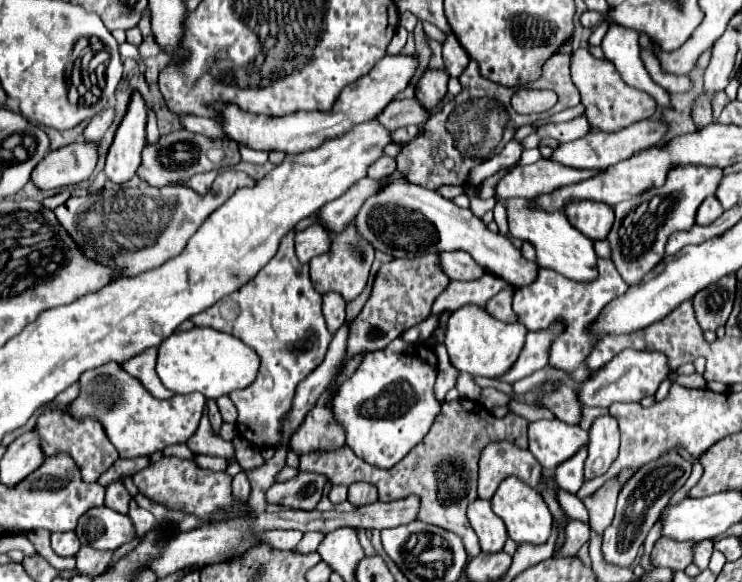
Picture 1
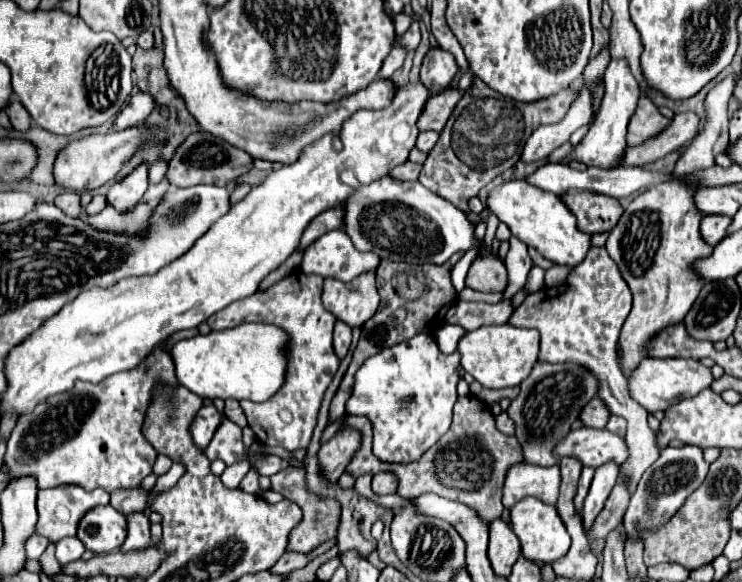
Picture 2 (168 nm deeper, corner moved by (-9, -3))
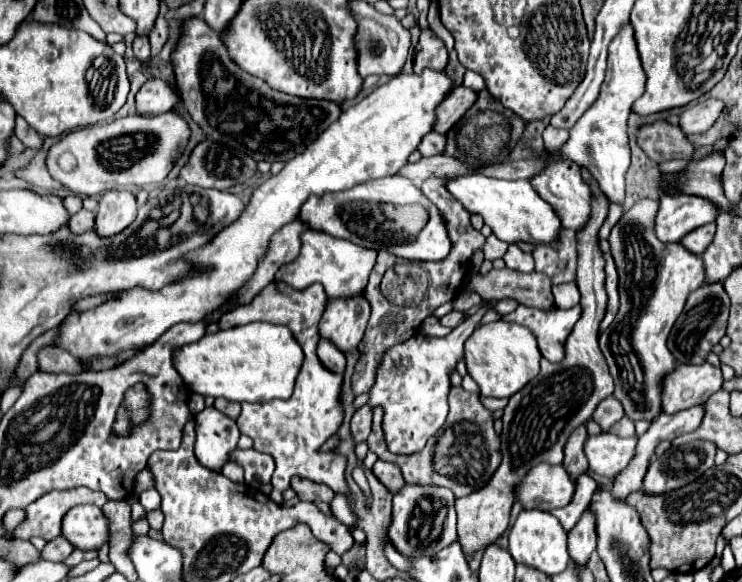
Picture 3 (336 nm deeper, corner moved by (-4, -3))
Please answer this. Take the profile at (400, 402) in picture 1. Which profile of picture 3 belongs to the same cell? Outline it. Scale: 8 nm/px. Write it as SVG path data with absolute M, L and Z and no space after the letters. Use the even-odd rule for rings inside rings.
M486 302L476 314L466 318L458 328L454 328L444 338L416 334L408 342L394 346L384 354L382 368L376 376L376 384L370 390L370 406L384 408L384 436L388 450L394 454L412 454L426 446L428 438L440 430L448 414L448 390L450 390L450 372L456 368L456 362L464 356L464 342L476 330L482 316L494 306Z

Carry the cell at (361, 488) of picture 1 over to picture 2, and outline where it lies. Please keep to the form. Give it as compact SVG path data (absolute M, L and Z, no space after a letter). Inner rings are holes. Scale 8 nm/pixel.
M389 472L375 474L371 486L373 486L375 494L393 494L397 490L397 478L395 478L395 474L389 474Z

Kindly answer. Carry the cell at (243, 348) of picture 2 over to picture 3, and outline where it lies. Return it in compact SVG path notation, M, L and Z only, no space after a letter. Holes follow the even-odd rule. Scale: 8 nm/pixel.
M254 322L230 330L220 330L216 334L206 334L198 342L192 342L176 350L176 368L180 370L184 384L192 392L202 396L214 396L214 398L222 396L234 402L264 402L274 398L282 398L282 400L290 398L302 360L304 360L304 352L300 350L300 344L292 336L290 328L278 324L266 324L266 322Z

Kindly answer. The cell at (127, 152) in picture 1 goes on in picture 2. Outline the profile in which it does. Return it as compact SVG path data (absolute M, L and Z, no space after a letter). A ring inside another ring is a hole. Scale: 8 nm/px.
M139 164L131 174L127 174L123 180L119 180L117 184L113 184L107 192L107 202L113 204L117 210L129 210L133 208L133 204L141 202L149 178L147 178L149 166L147 164Z

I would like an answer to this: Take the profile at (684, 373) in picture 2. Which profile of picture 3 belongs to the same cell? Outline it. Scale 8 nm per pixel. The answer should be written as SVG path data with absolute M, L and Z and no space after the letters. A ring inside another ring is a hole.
M712 364L684 366L668 374L664 380L664 412L674 414L684 408L706 402L724 384L722 370Z

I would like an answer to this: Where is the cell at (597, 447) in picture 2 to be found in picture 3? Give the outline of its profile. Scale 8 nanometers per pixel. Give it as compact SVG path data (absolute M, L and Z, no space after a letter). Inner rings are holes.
M604 432L600 436L590 436L584 450L588 464L596 474L618 476L636 456L636 436L620 438Z

